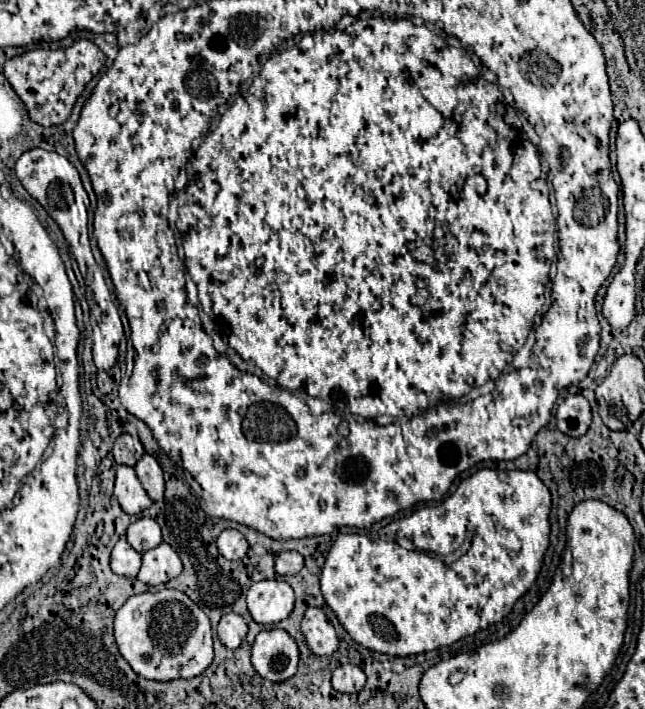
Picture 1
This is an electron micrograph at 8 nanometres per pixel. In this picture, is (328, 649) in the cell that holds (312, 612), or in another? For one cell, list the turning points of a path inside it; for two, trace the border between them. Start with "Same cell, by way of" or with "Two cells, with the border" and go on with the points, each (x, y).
Same cell, by way of (325, 633)

